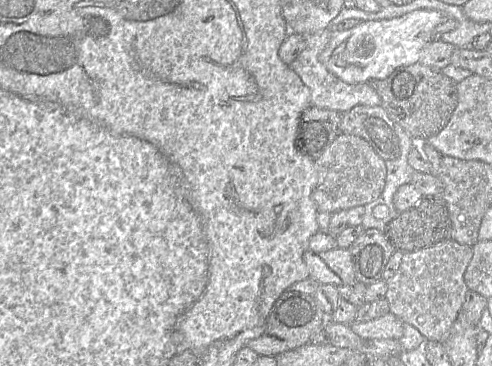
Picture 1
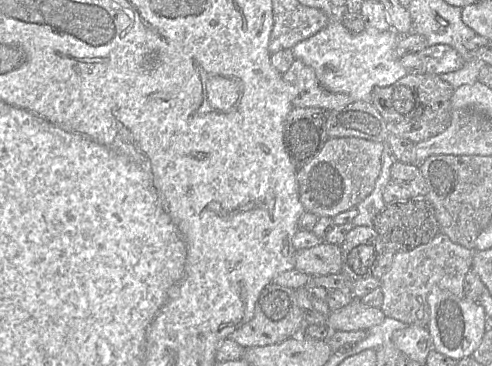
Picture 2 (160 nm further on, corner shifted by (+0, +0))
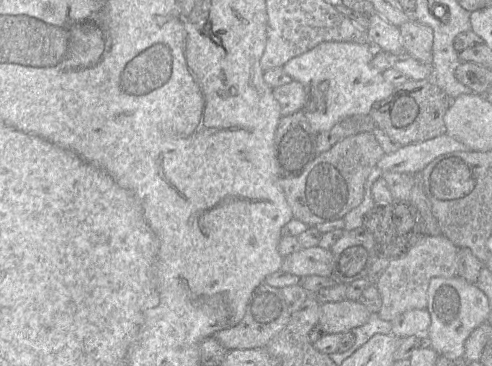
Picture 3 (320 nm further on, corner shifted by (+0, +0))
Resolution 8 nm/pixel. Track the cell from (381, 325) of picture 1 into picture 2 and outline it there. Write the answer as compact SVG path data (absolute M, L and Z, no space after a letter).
M355 298L346 306L331 311L326 326L330 331L368 330L382 323L385 317L381 308L364 305Z

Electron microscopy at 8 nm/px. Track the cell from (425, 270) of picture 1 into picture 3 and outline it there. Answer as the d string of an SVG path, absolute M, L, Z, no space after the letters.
M441 234L426 236L404 257L391 260L375 283L381 295L381 308L377 313L379 318L392 321L406 311L427 308L427 292L431 278L457 276L457 252L458 247Z

